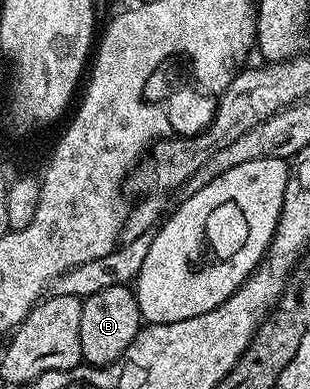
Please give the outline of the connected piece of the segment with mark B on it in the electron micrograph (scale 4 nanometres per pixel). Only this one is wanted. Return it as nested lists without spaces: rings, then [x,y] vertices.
[[[129,285],[103,287],[95,295],[81,302],[79,319],[79,343],[81,360],[86,365],[110,365],[115,363],[131,347],[135,335],[143,327],[143,318],[139,311],[136,292]]]

